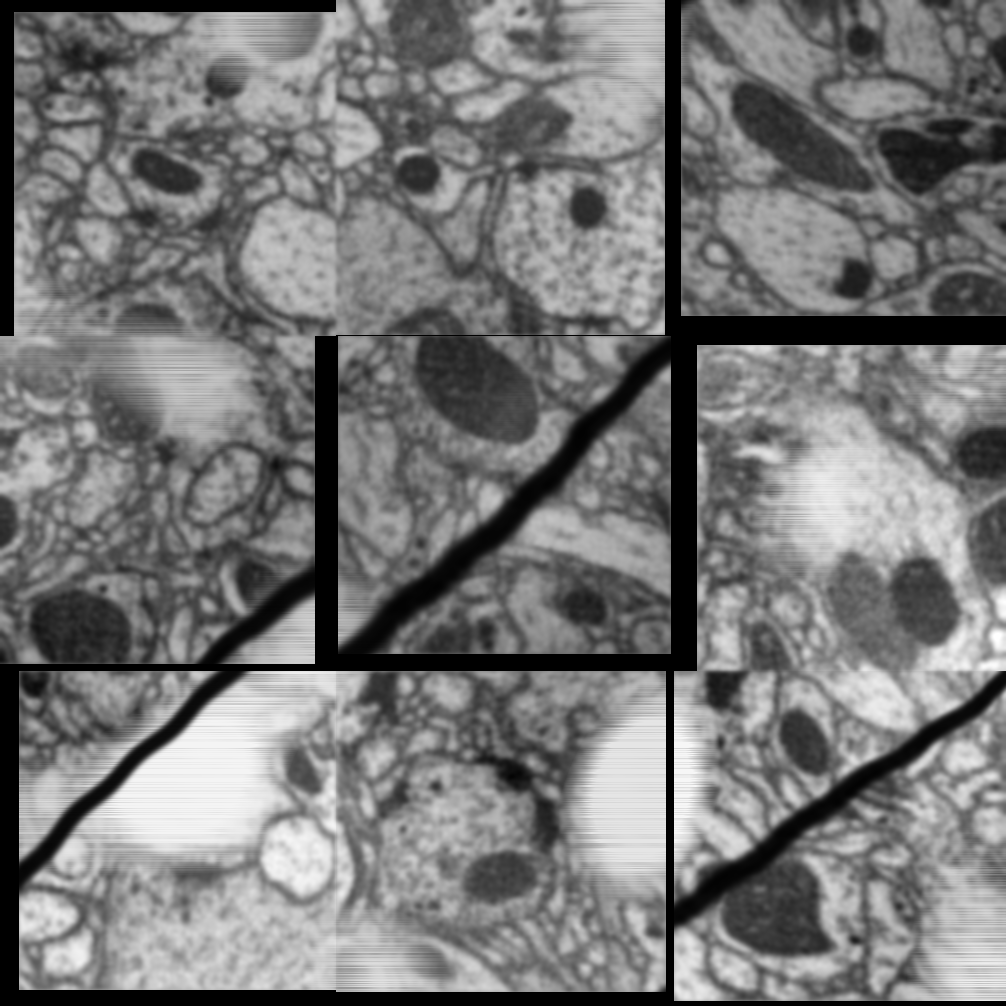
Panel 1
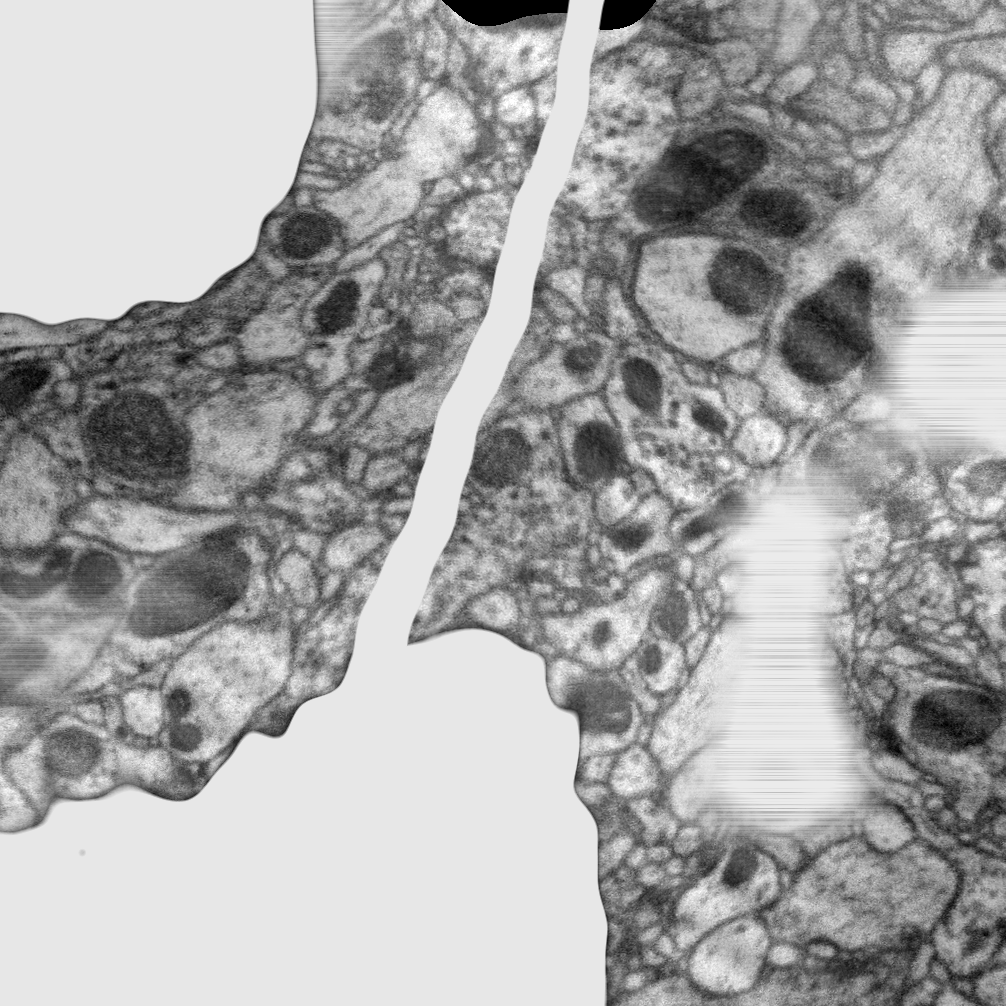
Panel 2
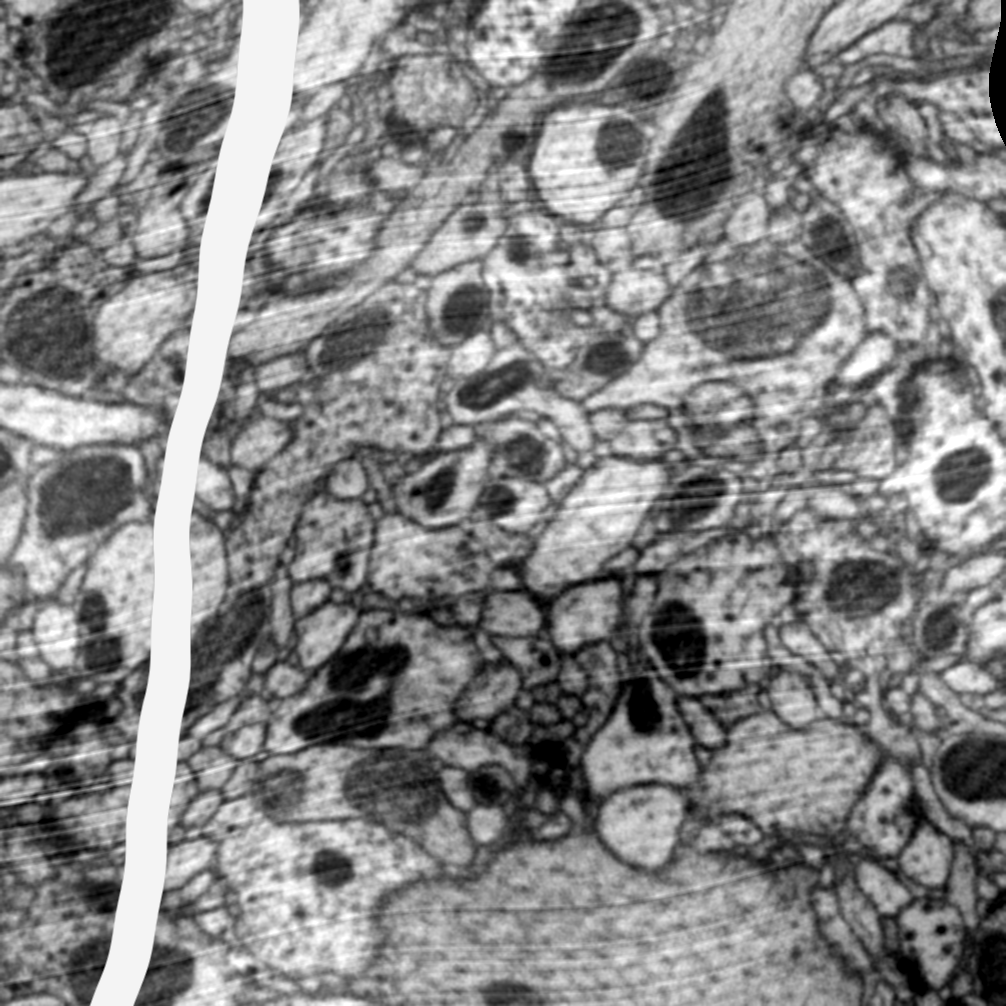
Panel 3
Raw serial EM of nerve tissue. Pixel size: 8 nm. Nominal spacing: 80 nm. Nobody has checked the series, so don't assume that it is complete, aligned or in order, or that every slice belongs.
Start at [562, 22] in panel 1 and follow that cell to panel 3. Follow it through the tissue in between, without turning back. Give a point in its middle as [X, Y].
[281, 679]

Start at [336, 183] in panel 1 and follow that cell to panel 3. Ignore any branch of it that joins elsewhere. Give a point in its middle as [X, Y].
[642, 827]

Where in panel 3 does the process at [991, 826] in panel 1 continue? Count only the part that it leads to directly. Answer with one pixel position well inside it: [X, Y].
[257, 446]

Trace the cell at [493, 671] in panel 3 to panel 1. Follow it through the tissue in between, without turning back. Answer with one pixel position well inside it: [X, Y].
[461, 76]

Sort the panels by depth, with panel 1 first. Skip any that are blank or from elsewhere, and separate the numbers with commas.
1, 2, 3

